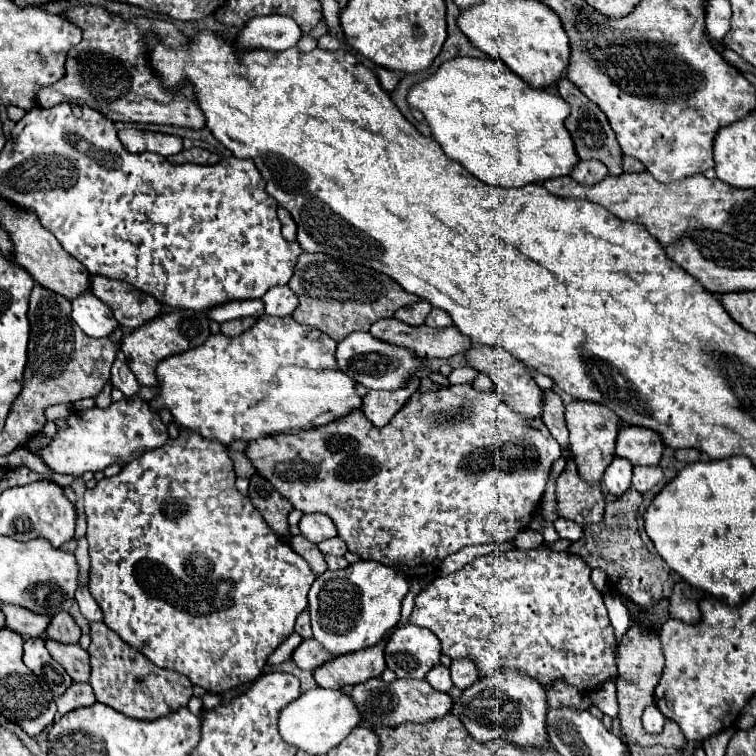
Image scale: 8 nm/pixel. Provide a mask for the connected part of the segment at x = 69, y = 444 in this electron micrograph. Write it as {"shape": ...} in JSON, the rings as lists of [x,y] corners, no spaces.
{"shape":[[[136,395],[112,403],[108,409],[94,407],[88,411],[74,411],[66,423],[68,427],[58,429],[56,439],[40,451],[40,457],[44,457],[52,471],[76,477],[86,471],[102,471],[112,463],[126,465],[134,461],[134,457],[140,457],[150,449],[162,447],[168,441],[166,425],[160,421],[158,415],[152,413],[148,403]]]}

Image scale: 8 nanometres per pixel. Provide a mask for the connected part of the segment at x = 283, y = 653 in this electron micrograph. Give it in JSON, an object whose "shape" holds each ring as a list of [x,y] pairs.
{"shape":[[[292,633],[286,641],[282,641],[282,645],[278,645],[278,649],[268,657],[268,665],[278,665],[282,661],[290,659],[290,653],[302,643],[302,637],[298,633]]]}

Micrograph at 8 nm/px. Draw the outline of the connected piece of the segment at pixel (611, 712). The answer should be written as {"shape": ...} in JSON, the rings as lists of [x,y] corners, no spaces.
{"shape":[[[612,681],[604,683],[602,687],[590,693],[590,703],[598,707],[604,715],[616,719],[618,717],[618,699],[616,699],[616,685]]]}

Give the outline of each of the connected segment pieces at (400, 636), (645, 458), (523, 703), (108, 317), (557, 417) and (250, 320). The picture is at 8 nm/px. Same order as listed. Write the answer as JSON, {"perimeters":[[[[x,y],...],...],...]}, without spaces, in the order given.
{"perimeters":[[[[402,625],[396,627],[386,643],[386,665],[400,677],[400,679],[424,679],[426,673],[440,665],[440,641],[428,629],[416,625]]],[[[622,425],[616,439],[616,455],[626,457],[632,465],[660,465],[664,457],[662,437],[646,427]]],[[[502,669],[494,677],[484,677],[472,687],[462,691],[460,699],[450,709],[466,727],[466,731],[480,743],[504,739],[526,751],[552,749],[546,733],[546,693],[540,683],[526,673]]],[[[92,291],[80,293],[72,301],[72,319],[90,337],[106,337],[118,327],[112,311]]],[[[544,391],[542,397],[542,421],[550,429],[552,437],[566,447],[568,445],[568,429],[564,425],[564,403],[554,391]]],[[[244,317],[244,319],[234,319],[234,321],[226,321],[222,323],[222,333],[228,335],[228,337],[238,337],[242,335],[246,329],[254,327],[256,325],[256,319],[254,317]]]]}

